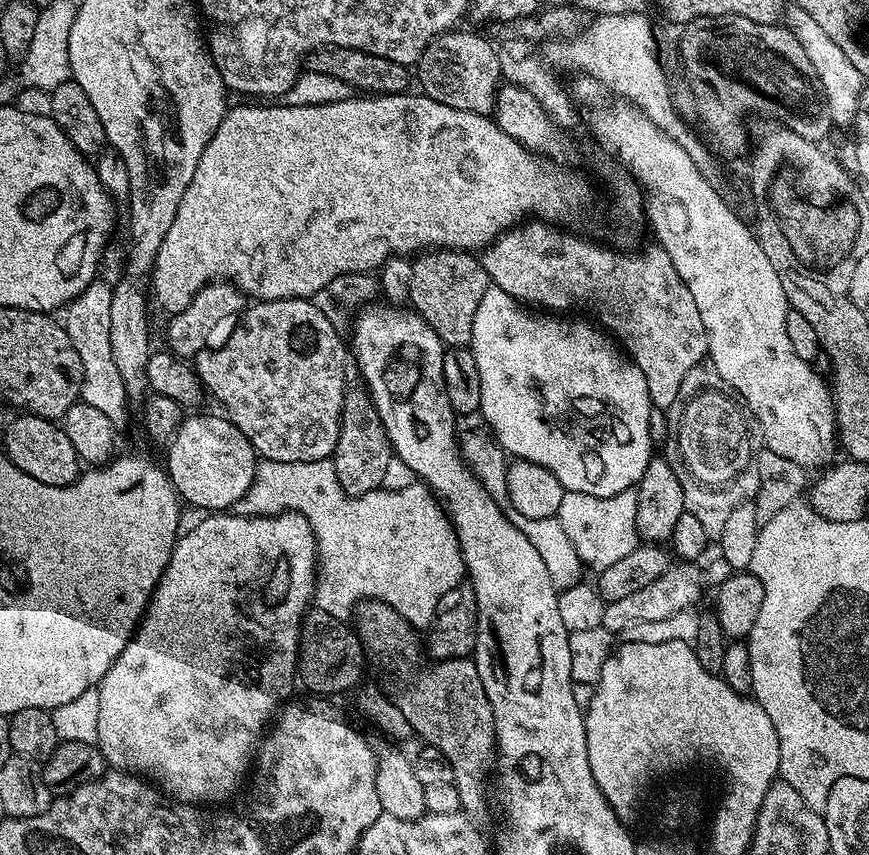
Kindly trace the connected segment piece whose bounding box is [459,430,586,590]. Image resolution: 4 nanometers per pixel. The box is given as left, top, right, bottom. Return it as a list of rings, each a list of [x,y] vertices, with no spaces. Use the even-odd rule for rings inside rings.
[[[487,430],[468,432],[465,436],[463,433],[459,445],[461,456],[467,462],[468,467],[472,469],[472,473],[484,484],[490,498],[494,498],[494,502],[503,510],[506,518],[510,518],[510,522],[514,522],[514,526],[518,526],[518,530],[522,530],[522,534],[526,534],[526,538],[530,538],[530,542],[534,542],[534,550],[538,550],[542,563],[550,574],[550,582],[554,582],[554,586],[558,590],[581,584],[585,579],[586,569],[578,558],[578,550],[574,550],[570,538],[566,538],[566,530],[562,530],[560,523],[554,518],[542,518],[541,520],[526,518],[526,514],[512,508],[510,494],[506,490],[506,473],[508,473],[509,461],[506,459],[504,449],[496,443],[495,436]]]

